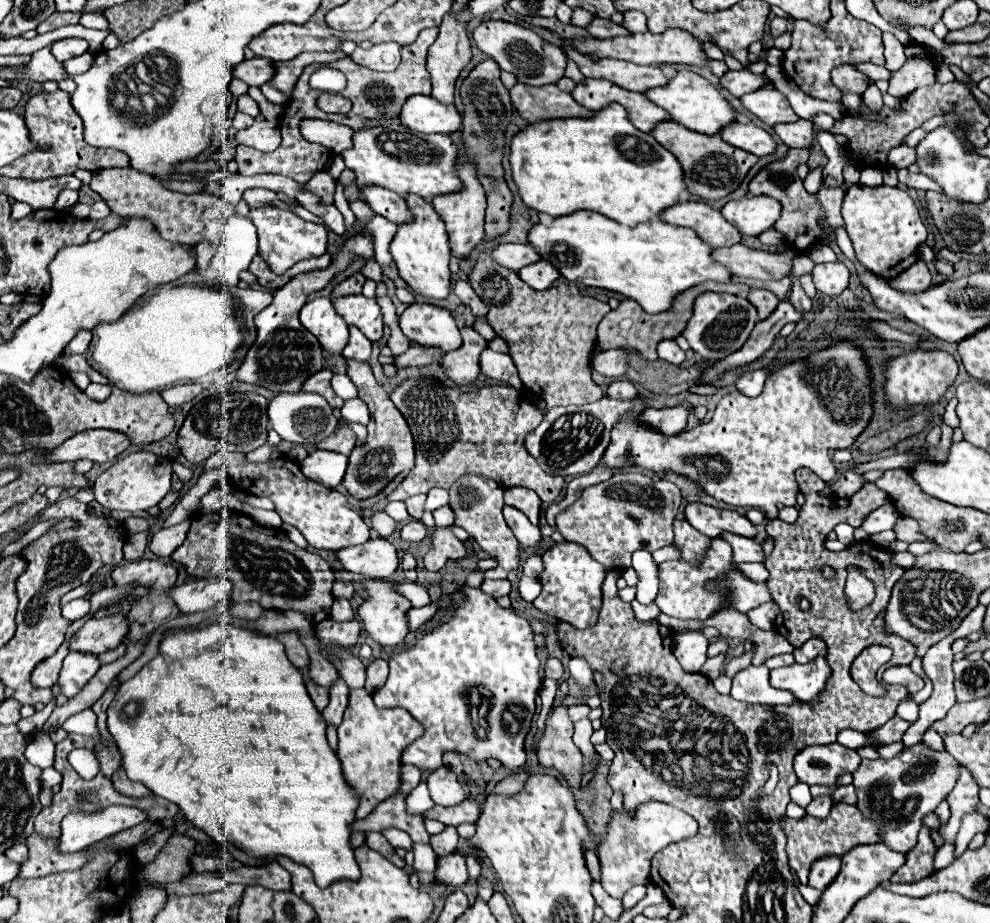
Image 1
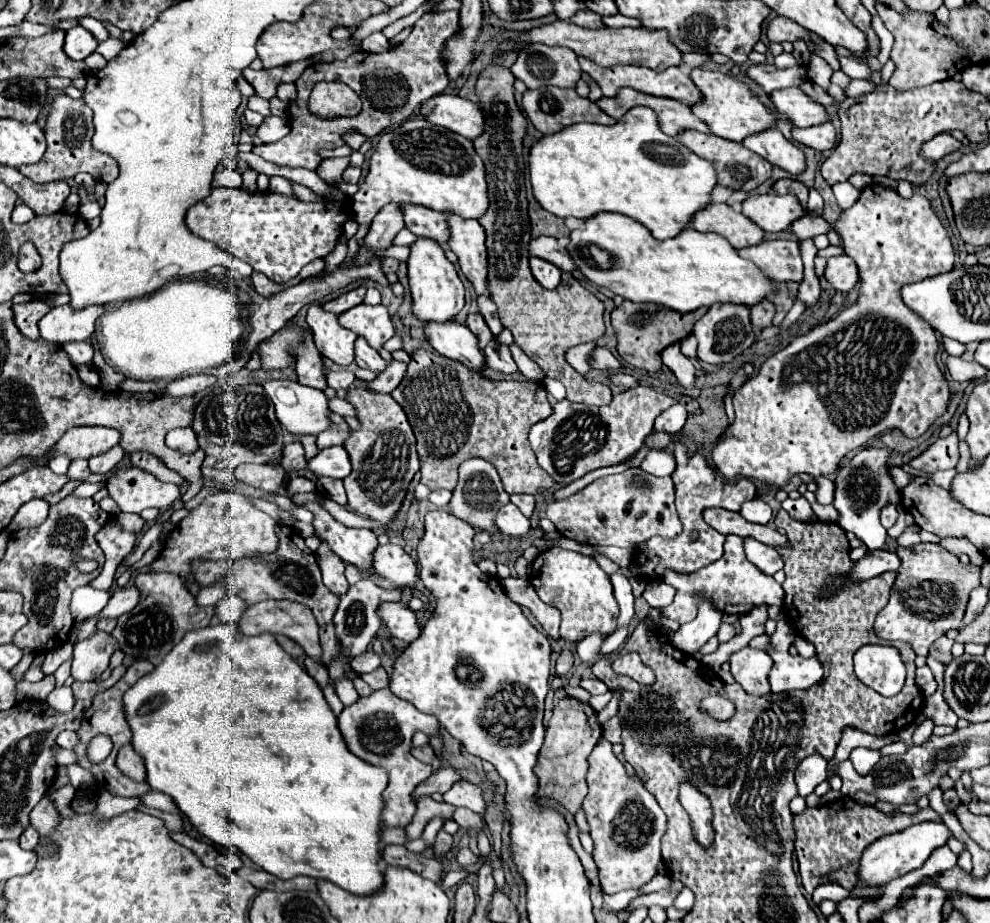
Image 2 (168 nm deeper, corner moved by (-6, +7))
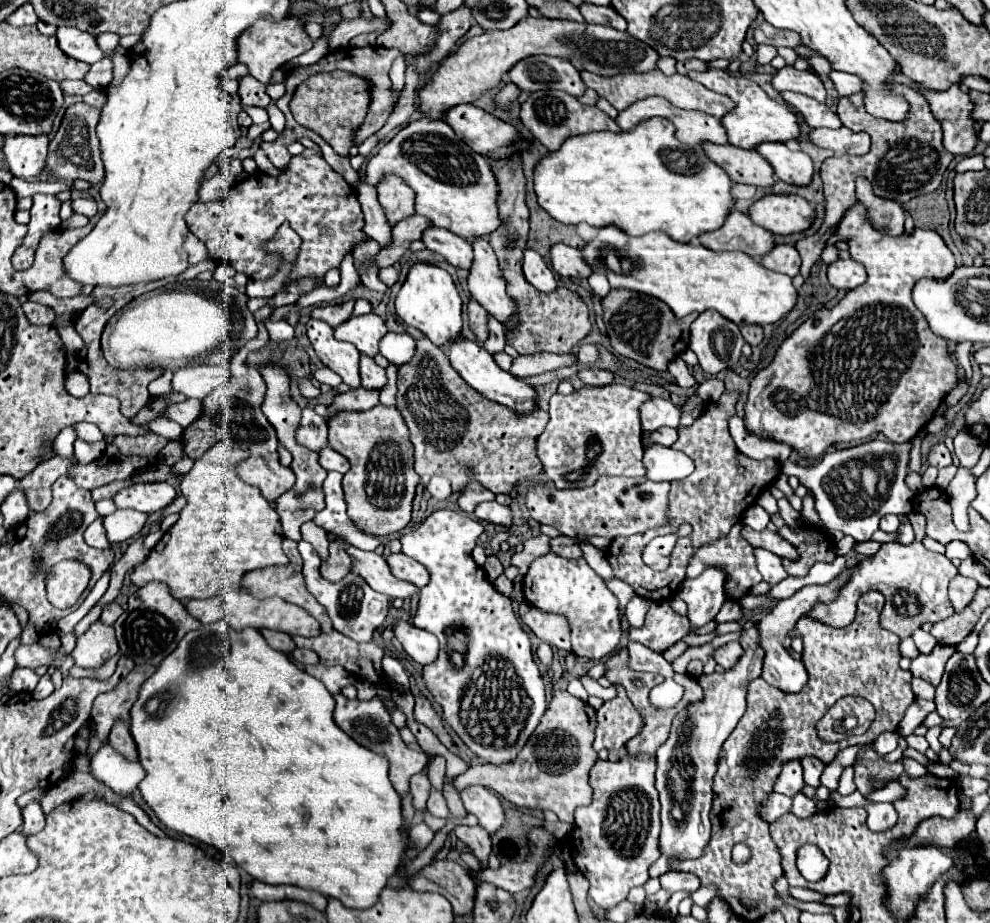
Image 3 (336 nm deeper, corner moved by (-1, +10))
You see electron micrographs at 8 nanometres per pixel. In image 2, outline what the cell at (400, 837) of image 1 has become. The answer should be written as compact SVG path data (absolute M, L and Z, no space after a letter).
M387 687L373 691L367 697L359 697L353 705L345 707L339 715L339 729L351 753L369 765L381 767L389 773L387 789L383 791L383 813L381 821L385 827L407 827L415 815L415 803L411 799L413 789L427 779L433 769L411 755L411 737L417 731L439 736L441 725L433 715L425 715L415 705L395 697Z

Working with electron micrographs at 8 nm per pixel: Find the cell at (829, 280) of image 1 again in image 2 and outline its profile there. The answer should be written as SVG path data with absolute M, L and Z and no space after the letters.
M839 255L839 257L831 257L827 259L827 267L825 267L825 279L837 289L837 291L851 291L859 279L857 273L857 265L851 257L847 255Z

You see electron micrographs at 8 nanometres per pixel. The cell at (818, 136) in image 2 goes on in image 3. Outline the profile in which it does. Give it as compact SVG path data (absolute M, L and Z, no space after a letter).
M844 126L836 130L828 130L828 128L812 130L810 138L816 146L830 148L838 154L868 154L870 150L870 136L866 132L854 134Z

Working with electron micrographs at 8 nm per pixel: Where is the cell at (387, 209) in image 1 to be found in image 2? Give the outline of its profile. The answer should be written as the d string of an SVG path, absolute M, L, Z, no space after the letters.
M401 203L401 213L405 219L405 227L417 237L433 237L441 245L447 241L449 227L443 213L413 203Z

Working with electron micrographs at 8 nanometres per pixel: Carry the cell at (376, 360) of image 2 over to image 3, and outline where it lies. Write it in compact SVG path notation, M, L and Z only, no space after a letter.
M362 354L360 358L360 376L362 376L362 386L366 390L382 390L386 386L386 372L380 368L374 358L366 358Z

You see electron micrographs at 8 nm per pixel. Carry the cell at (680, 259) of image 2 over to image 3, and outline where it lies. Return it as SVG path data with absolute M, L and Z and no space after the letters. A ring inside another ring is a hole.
M606 226L598 230L596 240L586 244L582 254L594 272L608 276L612 288L630 288L660 298L672 308L676 318L684 318L692 312L702 314L712 308L738 326L766 326L782 320L796 306L798 298L790 276L772 272L746 254L714 252L704 246L674 242L666 232L632 238L614 226ZM606 252L628 254L624 274L616 274L604 266Z

